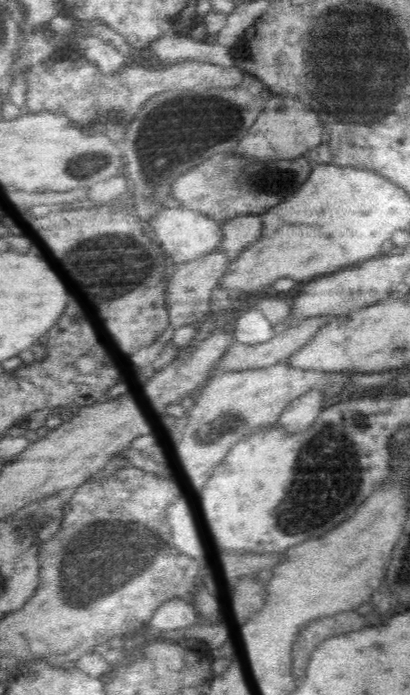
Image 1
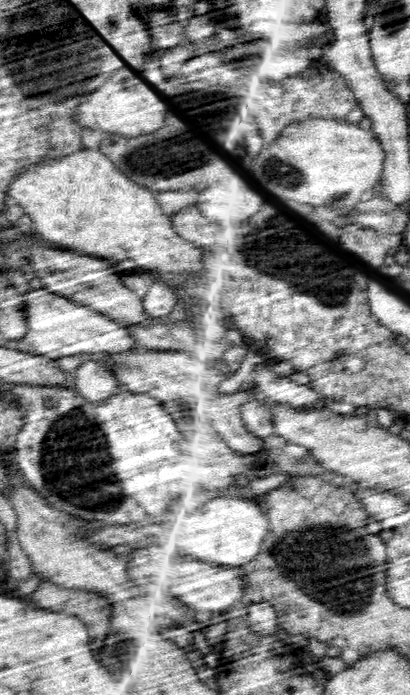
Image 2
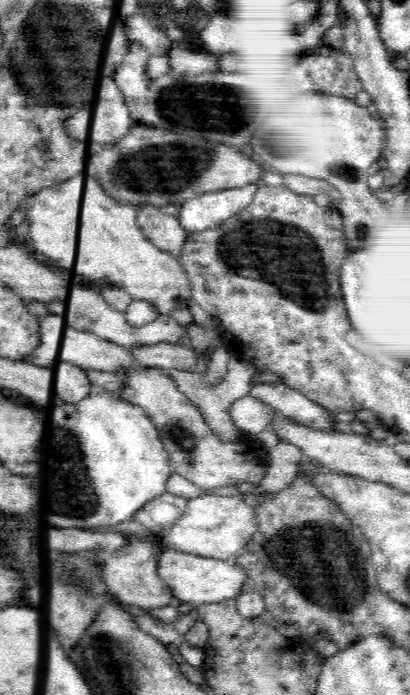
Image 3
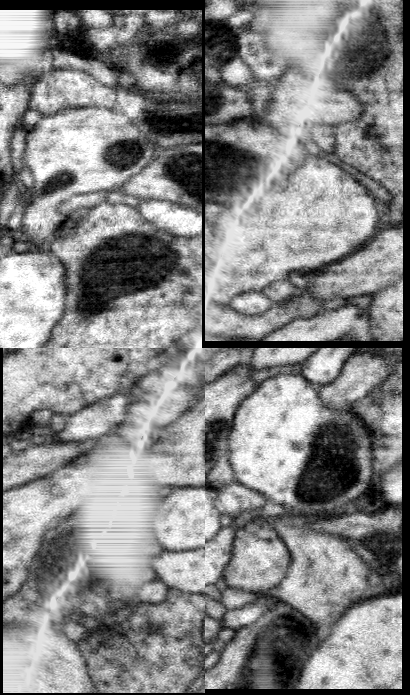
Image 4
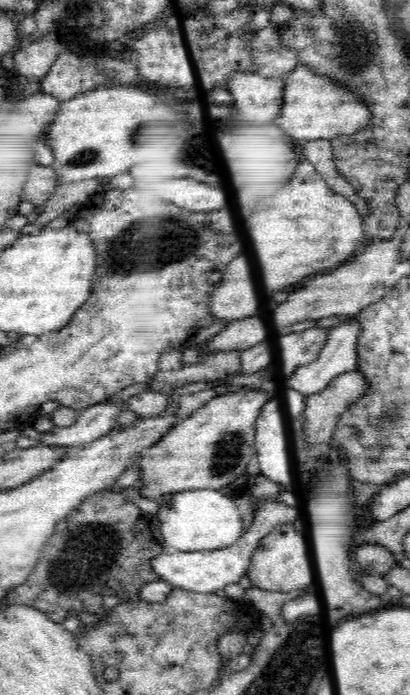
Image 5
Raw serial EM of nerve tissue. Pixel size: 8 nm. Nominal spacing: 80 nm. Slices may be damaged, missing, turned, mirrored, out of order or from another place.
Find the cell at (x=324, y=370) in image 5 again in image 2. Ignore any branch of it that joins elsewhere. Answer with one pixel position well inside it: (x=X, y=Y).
(x=92, y=381)

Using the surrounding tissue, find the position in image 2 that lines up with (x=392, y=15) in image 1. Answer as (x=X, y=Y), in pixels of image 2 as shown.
(x=18, y=0)

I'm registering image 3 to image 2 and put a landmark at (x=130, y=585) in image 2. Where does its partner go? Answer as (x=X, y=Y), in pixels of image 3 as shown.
(x=110, y=595)

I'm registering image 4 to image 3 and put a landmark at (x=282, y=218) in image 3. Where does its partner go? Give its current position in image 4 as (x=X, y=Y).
(x=112, y=233)

